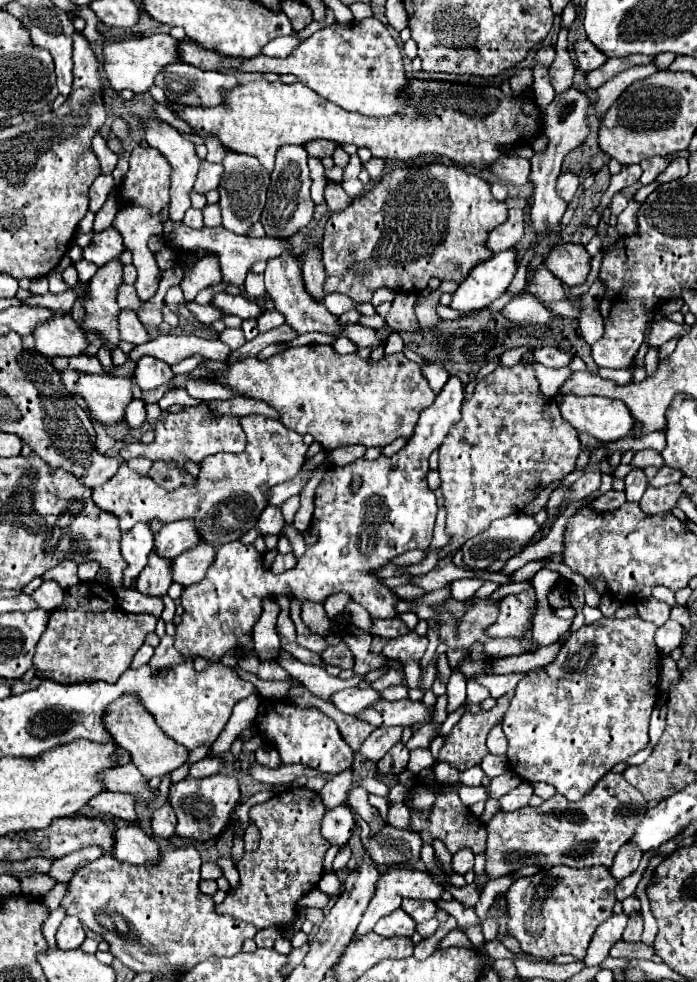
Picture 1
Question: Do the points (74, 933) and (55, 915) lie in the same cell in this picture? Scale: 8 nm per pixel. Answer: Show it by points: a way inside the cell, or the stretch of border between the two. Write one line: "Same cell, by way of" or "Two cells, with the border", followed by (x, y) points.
Two cells, with the border (57, 947), (56, 934), (58, 928), (61, 926), (61, 921), (67, 915)

